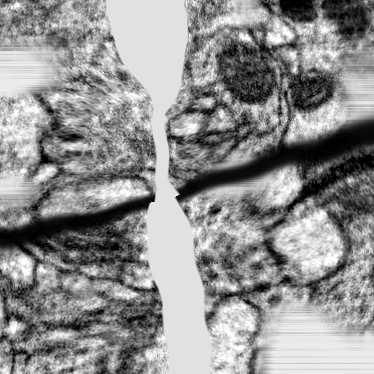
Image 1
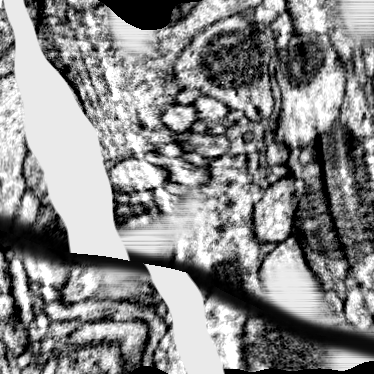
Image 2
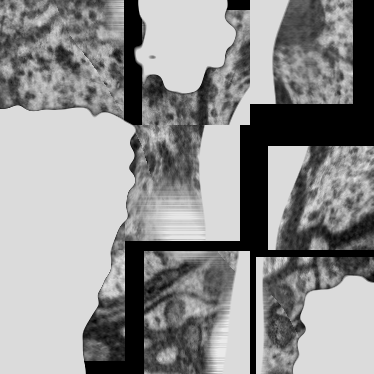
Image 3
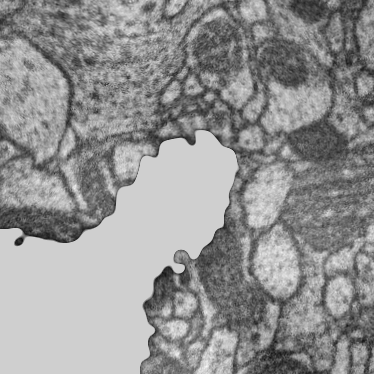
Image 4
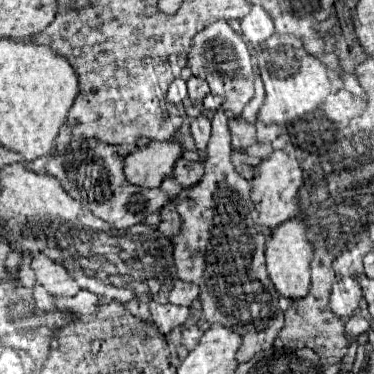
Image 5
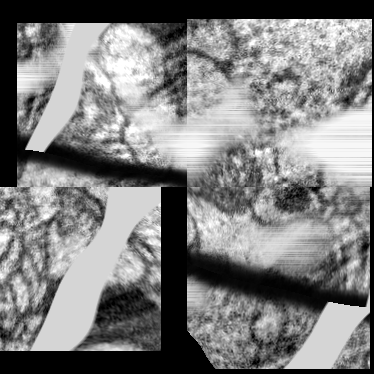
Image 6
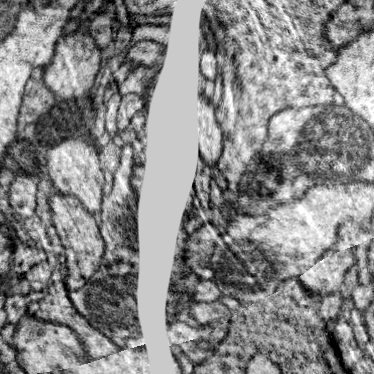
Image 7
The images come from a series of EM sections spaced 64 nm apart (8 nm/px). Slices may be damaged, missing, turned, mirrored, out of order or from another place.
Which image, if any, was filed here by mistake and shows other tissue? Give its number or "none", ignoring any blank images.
3

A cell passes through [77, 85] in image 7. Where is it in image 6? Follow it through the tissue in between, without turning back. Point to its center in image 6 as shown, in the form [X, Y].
[74, 245]

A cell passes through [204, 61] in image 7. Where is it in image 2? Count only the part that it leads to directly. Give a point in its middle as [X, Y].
[179, 117]

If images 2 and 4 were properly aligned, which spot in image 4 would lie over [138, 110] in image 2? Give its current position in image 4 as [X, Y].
[134, 86]

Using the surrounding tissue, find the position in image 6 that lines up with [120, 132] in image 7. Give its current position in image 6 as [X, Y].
[8, 331]

